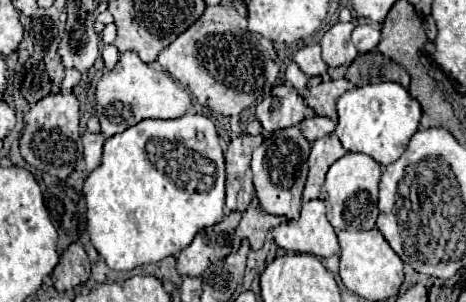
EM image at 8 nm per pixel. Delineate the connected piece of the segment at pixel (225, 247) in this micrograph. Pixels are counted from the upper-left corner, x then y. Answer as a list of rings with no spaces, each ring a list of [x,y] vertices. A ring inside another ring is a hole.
[[[229,212],[219,224],[203,228],[195,240],[179,254],[177,272],[181,276],[201,276],[213,262],[231,252],[231,240],[241,214]]]

